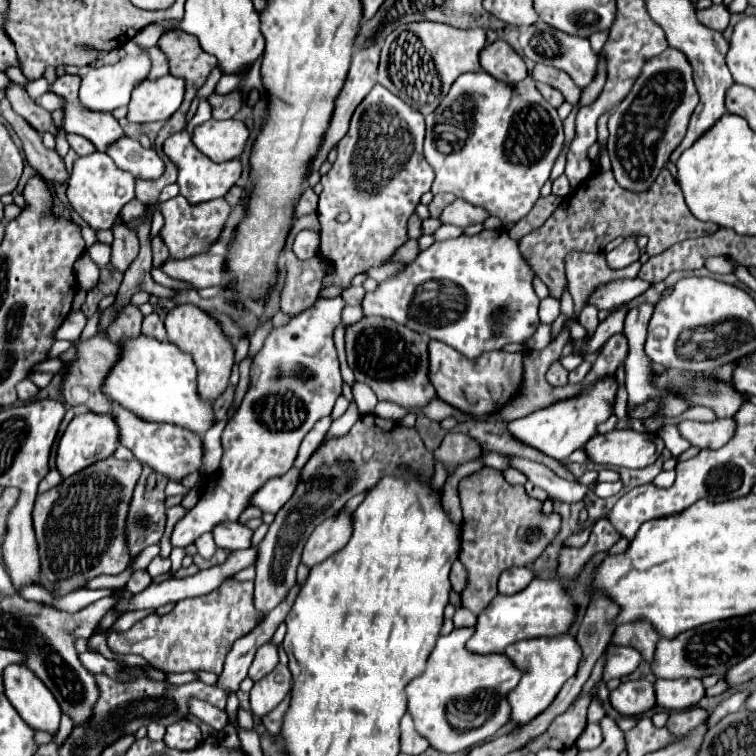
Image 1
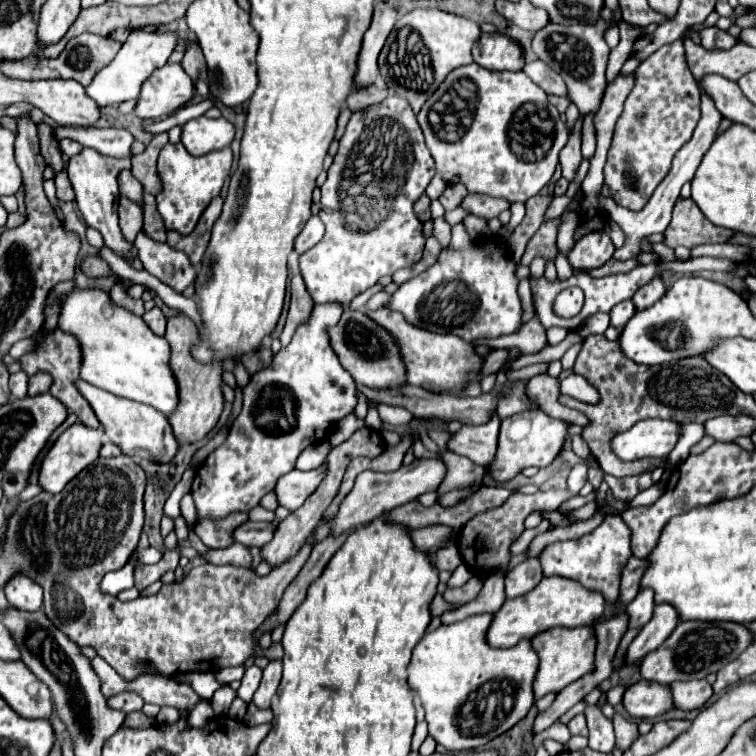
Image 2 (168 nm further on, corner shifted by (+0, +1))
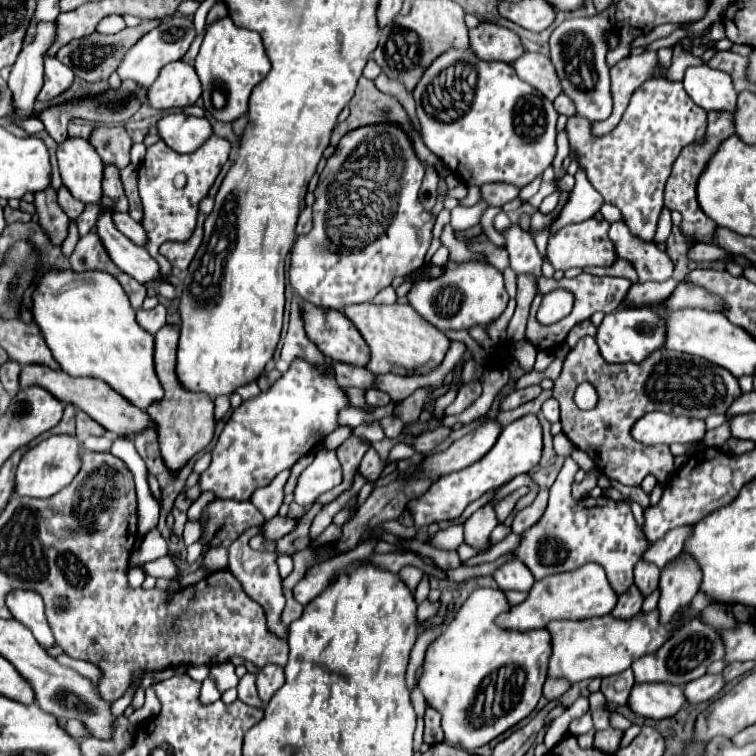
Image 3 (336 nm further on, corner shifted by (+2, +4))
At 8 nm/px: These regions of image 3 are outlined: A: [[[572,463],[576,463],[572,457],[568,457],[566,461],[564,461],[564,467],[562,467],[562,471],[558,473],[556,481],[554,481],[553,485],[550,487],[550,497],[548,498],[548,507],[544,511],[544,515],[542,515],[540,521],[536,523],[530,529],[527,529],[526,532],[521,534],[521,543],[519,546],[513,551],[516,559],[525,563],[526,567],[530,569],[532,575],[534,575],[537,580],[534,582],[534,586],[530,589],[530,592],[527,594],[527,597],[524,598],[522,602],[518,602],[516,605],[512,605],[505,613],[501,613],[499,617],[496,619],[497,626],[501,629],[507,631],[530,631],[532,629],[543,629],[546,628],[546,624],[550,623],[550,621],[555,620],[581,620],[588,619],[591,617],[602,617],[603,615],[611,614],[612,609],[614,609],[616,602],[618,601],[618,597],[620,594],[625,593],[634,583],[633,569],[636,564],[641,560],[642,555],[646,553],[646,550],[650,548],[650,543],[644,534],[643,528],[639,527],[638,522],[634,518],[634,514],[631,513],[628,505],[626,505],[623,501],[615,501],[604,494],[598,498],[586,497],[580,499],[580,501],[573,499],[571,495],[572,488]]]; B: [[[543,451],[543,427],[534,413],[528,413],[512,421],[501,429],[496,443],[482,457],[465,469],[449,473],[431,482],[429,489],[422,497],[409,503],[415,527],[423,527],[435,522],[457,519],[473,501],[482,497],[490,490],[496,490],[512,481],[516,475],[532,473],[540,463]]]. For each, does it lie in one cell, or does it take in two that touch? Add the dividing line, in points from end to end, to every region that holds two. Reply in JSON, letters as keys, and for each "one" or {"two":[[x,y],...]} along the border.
{"A":{"two":[[537,580],[550,574],[573,570],[593,562],[602,567],[610,588],[618,596]]},"B":"one"}

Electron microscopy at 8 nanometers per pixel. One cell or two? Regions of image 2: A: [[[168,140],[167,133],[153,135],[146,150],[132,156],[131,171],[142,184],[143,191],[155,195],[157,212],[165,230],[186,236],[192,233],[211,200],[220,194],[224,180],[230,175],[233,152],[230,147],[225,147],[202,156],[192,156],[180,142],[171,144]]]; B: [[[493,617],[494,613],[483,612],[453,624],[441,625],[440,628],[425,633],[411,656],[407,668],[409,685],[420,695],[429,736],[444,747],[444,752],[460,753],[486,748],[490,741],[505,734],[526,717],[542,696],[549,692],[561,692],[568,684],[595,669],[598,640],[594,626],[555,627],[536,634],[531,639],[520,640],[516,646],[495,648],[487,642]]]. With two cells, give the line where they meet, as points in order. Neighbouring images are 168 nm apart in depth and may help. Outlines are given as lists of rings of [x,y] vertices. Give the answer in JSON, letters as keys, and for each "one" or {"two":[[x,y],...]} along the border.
{"A":{"two":[[168,141],[156,159],[156,174],[160,186],[154,194]]},"B":{"two":[[531,639],[531,646],[538,656],[538,664],[532,685],[536,702]]}}

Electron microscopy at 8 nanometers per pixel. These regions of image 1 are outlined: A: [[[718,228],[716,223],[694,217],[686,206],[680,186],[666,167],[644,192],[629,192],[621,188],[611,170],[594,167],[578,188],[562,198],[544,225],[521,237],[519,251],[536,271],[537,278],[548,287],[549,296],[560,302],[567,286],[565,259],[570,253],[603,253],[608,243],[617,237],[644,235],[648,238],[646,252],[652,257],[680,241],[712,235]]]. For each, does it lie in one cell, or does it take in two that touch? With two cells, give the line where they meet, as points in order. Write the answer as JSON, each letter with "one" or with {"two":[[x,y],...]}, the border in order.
{"A":"one"}

